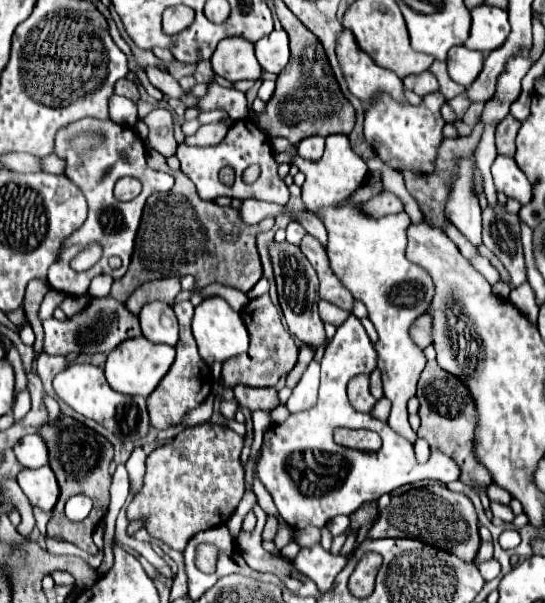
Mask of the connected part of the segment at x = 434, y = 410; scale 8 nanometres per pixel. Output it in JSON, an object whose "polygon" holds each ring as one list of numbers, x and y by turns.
{"polygon":[[428,361,426,369,420,375,416,397,420,401,418,413,422,419,418,435,428,441,430,449,438,449,446,453,448,457,452,457,456,465,460,467,460,471,486,471,480,463,476,463,470,451,470,443,472,443,472,435,476,427,476,415,474,415,474,403,470,399,470,393,466,391,466,385,460,379,446,375,446,371,442,371,436,361]]}

